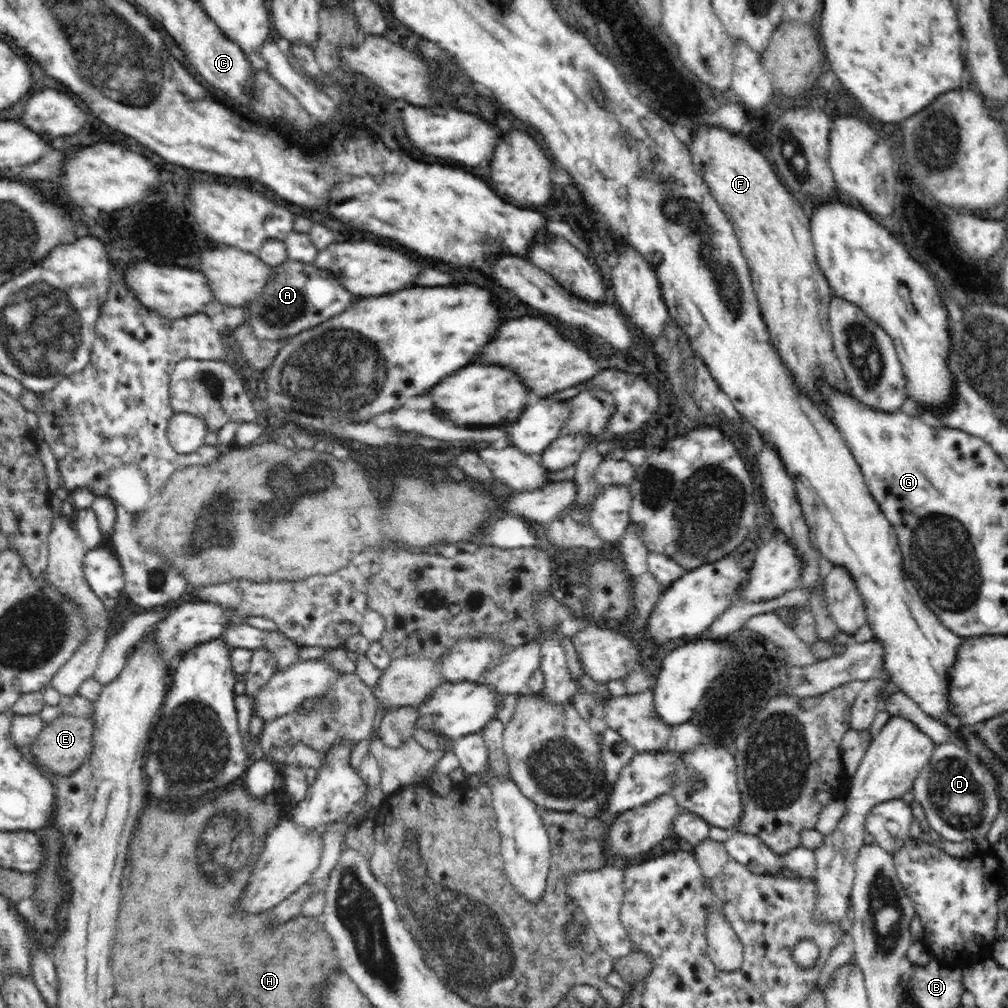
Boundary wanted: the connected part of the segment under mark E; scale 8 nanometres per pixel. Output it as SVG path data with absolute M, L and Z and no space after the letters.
M63 713L45 725L38 738L28 745L33 758L37 760L36 764L45 766L57 776L63 777L73 773L90 754L95 726L93 717L78 717Z

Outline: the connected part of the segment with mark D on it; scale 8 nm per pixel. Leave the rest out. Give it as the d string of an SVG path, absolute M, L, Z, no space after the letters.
M960 743L938 745L929 758L929 763L919 772L913 782L915 799L924 808L926 820L931 830L949 842L964 842L985 836L988 822L984 822L982 809L988 800L984 794L996 794L994 780L982 763Z

